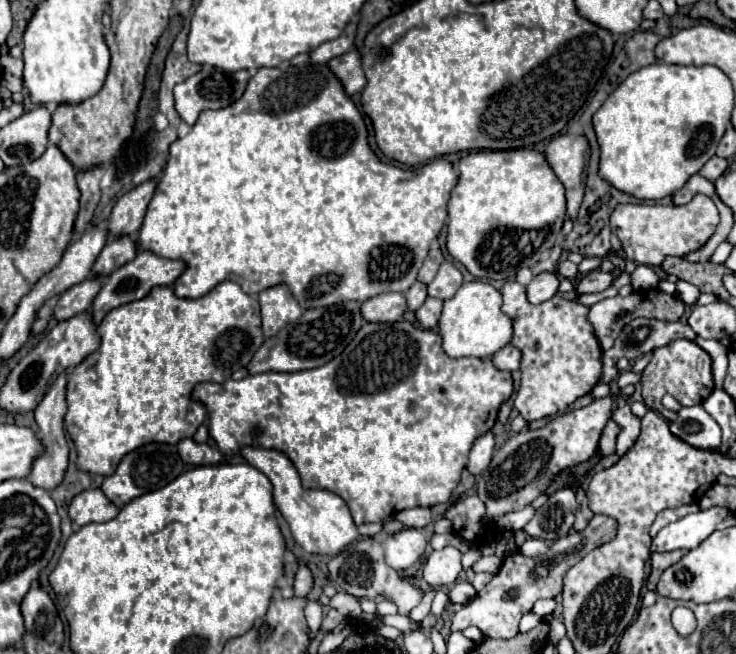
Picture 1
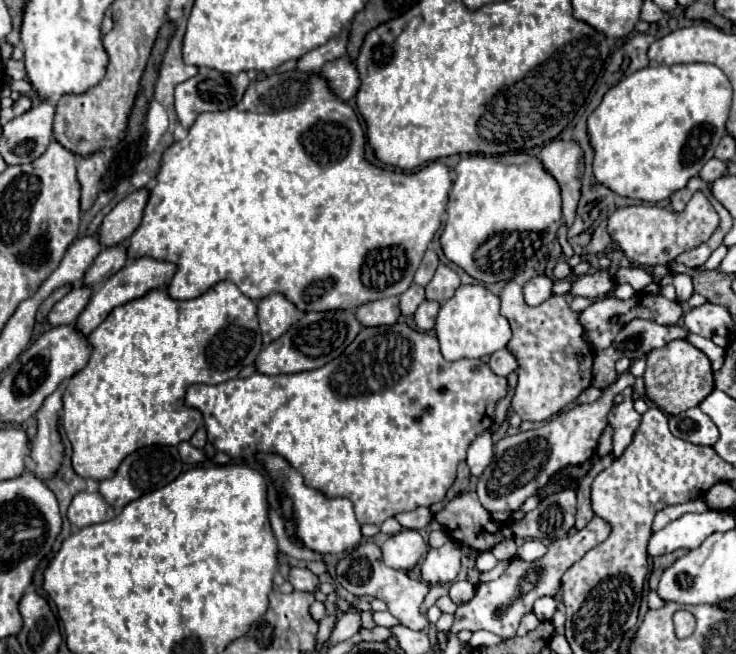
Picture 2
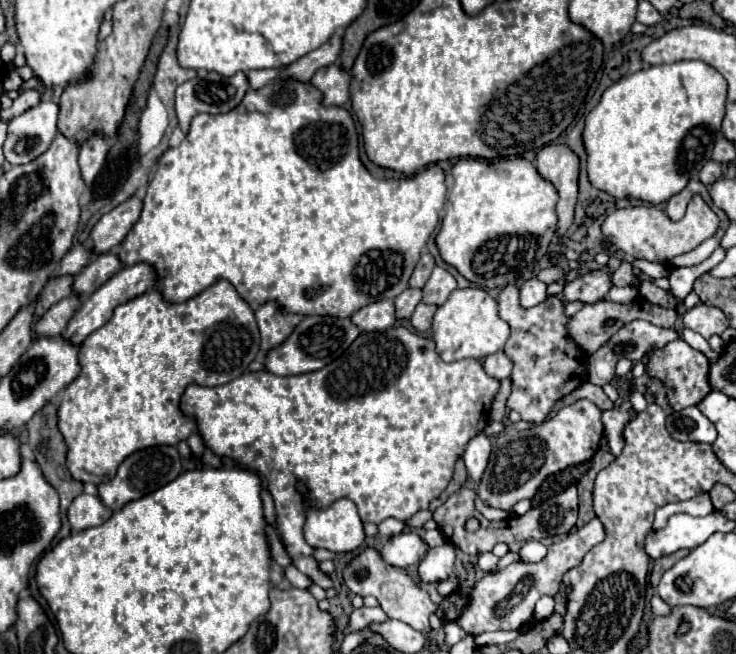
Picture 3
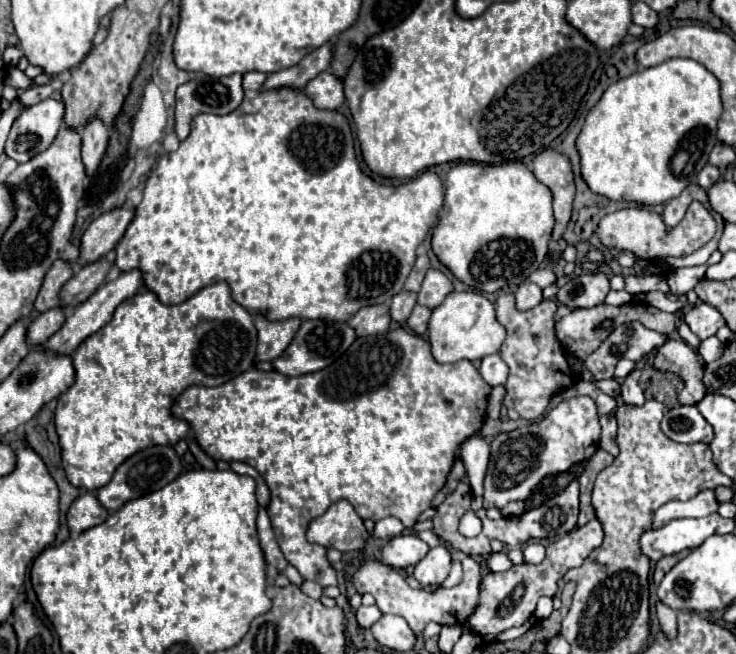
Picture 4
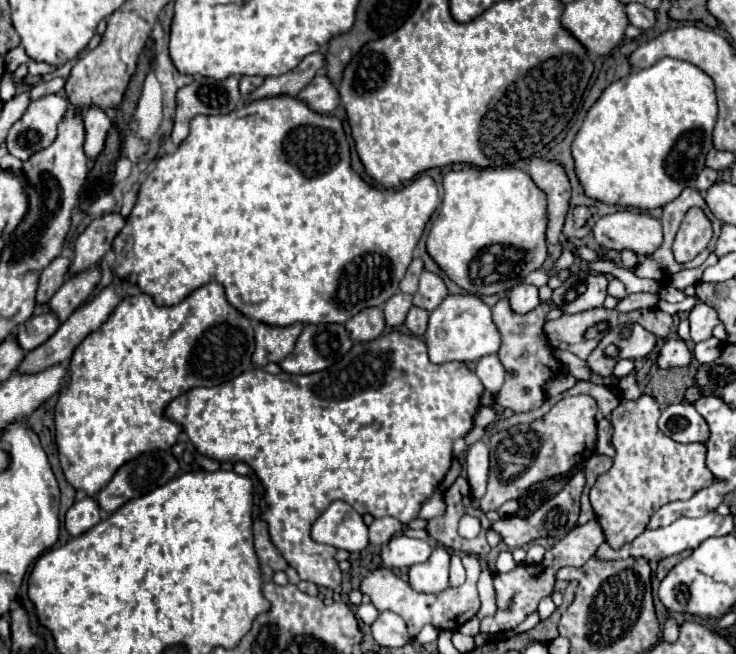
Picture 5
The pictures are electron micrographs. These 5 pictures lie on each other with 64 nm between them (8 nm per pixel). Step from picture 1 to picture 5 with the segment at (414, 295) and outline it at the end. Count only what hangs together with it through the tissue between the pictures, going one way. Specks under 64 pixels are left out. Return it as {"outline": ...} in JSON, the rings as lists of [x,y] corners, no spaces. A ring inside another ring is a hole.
{"outline":[[[394,294],[386,304],[384,304],[384,320],[386,326],[400,326],[412,306],[412,296],[410,294]]]}

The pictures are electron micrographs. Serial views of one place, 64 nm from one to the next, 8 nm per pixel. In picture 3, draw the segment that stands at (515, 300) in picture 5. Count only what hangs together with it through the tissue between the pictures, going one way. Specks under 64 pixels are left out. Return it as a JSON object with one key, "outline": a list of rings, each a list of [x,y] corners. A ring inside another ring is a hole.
{"outline":[[[532,278],[532,280],[526,280],[522,286],[520,286],[520,306],[522,308],[532,308],[532,306],[538,306],[540,302],[544,302],[548,296],[546,296],[546,284]]]}

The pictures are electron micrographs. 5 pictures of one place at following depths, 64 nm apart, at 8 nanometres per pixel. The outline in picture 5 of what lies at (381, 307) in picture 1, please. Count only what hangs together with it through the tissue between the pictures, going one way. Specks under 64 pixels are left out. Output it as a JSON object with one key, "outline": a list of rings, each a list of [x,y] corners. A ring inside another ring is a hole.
{"outline":[[[366,308],[358,312],[354,318],[346,322],[346,328],[354,342],[368,342],[378,338],[386,328],[382,308]]]}

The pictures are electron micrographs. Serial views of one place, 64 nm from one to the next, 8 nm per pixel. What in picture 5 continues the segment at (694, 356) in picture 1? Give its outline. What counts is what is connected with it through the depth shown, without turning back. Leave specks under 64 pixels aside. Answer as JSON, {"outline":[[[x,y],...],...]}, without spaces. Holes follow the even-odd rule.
{"outline":[[[666,340],[660,354],[658,354],[658,366],[660,368],[672,368],[672,366],[686,366],[692,360],[692,352],[684,344],[684,340]]]}

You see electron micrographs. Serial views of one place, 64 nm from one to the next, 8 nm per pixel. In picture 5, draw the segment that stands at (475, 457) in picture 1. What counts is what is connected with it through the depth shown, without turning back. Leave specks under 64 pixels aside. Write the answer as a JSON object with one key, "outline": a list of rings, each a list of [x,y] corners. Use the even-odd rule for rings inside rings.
{"outline":[[[476,442],[470,446],[466,458],[464,458],[464,468],[466,468],[466,478],[470,482],[472,496],[478,500],[486,492],[486,482],[488,482],[488,446],[484,442]]]}

